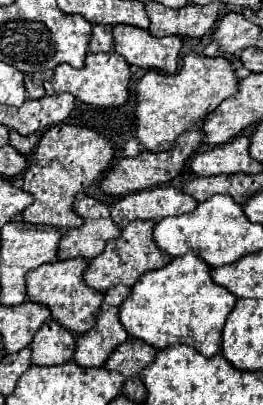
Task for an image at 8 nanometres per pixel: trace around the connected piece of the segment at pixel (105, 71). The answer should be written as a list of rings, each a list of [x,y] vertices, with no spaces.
[[[108,52],[108,54],[88,54],[86,56],[86,66],[82,70],[72,68],[70,64],[60,64],[54,68],[54,78],[44,82],[46,94],[62,94],[62,92],[70,92],[74,94],[78,100],[82,100],[84,104],[92,104],[92,106],[100,106],[100,108],[110,108],[110,106],[122,106],[128,102],[130,90],[130,66],[128,62],[116,54],[116,52]]]

